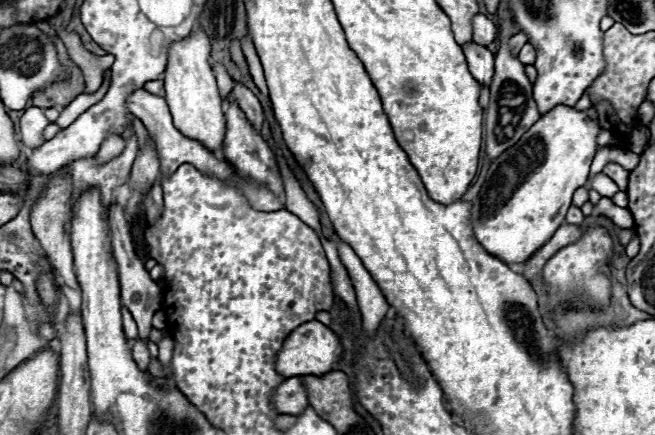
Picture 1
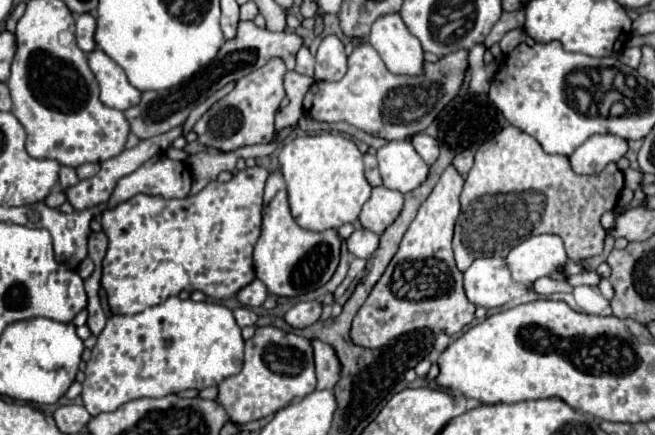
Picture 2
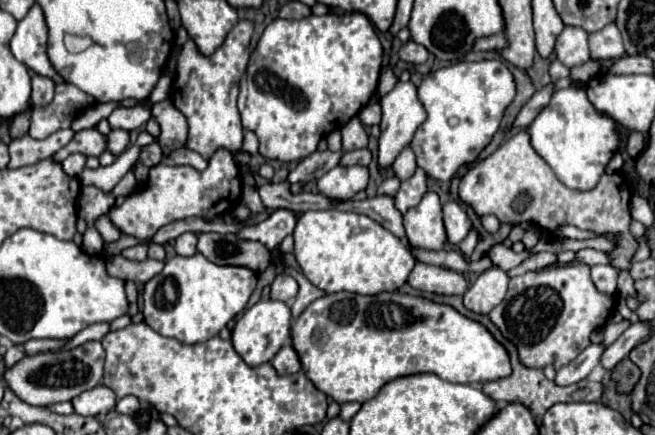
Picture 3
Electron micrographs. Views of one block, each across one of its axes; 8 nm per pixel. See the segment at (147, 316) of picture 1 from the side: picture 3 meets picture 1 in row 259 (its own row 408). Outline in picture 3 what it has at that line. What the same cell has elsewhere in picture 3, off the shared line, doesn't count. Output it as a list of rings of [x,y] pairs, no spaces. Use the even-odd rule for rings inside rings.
[[[124,396],[116,404],[116,412],[120,412],[120,414],[134,414],[138,410],[140,410],[140,402],[134,396]]]

